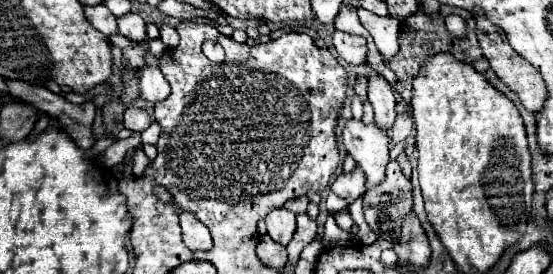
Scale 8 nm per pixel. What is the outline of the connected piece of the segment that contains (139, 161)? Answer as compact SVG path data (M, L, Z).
M136 148L136 150L132 152L132 156L130 156L130 166L132 166L134 176L140 176L148 164L150 164L148 156L146 156L146 154L144 154L140 148Z

